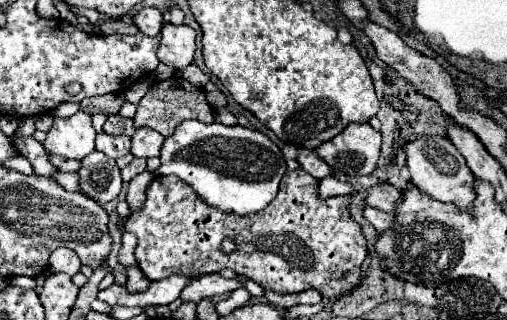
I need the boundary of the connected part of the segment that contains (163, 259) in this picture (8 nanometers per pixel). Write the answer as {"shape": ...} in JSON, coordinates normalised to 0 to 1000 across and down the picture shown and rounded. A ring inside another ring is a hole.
{"shape":[[[596,525],[580,531],[580,538],[564,538],[556,569],[552,569],[552,600],[548,613],[536,625],[536,638],[529,638],[517,663],[501,669],[501,675],[489,675],[489,681],[473,681],[473,675],[454,675],[454,669],[442,669],[426,650],[414,650],[367,569],[351,563],[347,550],[308,550],[292,594],[288,594],[288,631],[280,638],[280,650],[272,663],[264,663],[256,681],[252,681],[252,700],[249,700],[249,725],[260,725],[268,744],[272,744],[272,775],[268,775],[268,813],[276,819],[272,834],[280,844],[292,875],[323,875],[339,856],[363,856],[363,863],[375,863],[375,869],[387,869],[387,863],[398,863],[398,856],[418,856],[418,850],[434,850],[438,838],[454,838],[462,844],[469,863],[481,863],[481,869],[493,869],[501,881],[509,881],[521,906],[536,906],[536,913],[548,913],[548,919],[584,919],[584,913],[600,913],[600,906],[627,906],[635,919],[635,931],[663,931],[663,925],[675,925],[679,913],[690,913],[698,906],[710,875],[714,875],[714,819],[722,813],[726,800],[726,769],[722,769],[722,744],[714,731],[714,713],[710,700],[694,681],[690,669],[690,638],[694,638],[694,613],[655,613],[655,619],[631,619],[627,613],[627,563],[615,556],[611,544],[604,544]],[[442,744],[458,744],[465,756],[465,788],[462,794],[442,794],[434,788],[434,756]]]}

